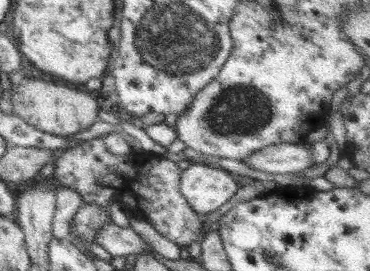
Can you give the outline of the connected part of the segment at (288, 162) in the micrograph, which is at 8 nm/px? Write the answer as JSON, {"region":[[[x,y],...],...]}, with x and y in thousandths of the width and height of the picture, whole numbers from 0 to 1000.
{"region":[[[754,528],[719,539],[657,590],[676,620],[732,642],[808,638],[843,605],[841,539],[819,528]]]}

